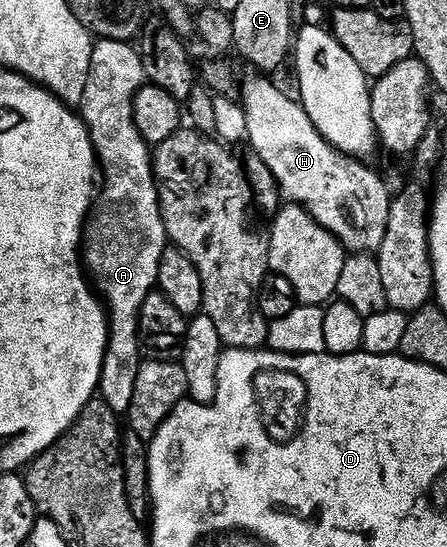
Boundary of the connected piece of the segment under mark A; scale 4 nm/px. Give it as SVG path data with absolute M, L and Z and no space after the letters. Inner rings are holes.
M101 39L94 44L79 116L89 129L103 184L96 194L83 230L83 269L107 310L109 352L105 354L105 373L109 375L119 372L124 361L138 360L139 311L143 307L143 299L147 299L147 295L157 289L159 259L167 248L165 224L161 218L161 200L157 197L157 181L153 178L151 146L143 139L143 135L139 135L139 127L133 121L133 102L146 84L141 54L130 42Z

